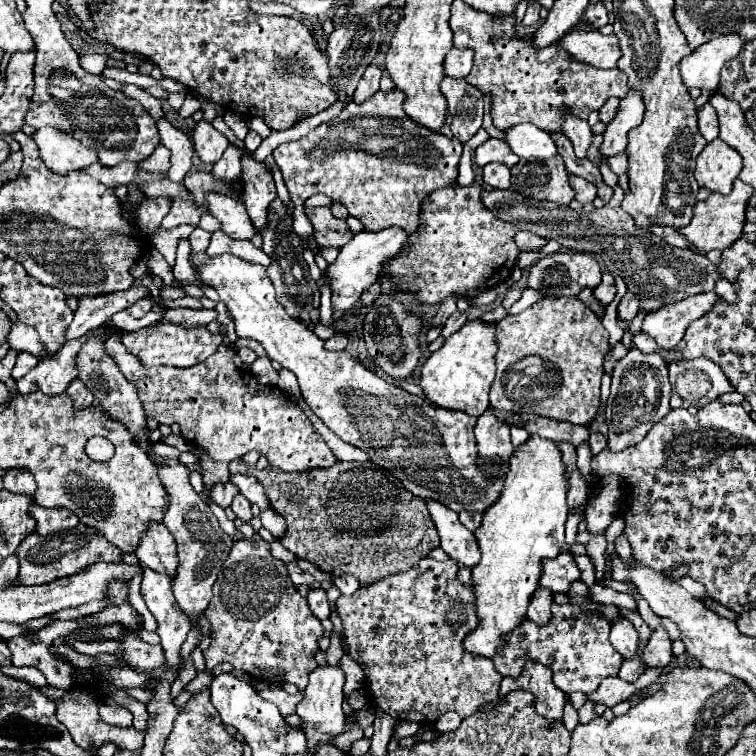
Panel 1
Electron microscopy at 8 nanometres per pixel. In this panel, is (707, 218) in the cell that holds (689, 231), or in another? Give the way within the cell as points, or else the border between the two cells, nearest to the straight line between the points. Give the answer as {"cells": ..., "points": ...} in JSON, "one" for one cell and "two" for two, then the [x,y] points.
{"cells":"one","points":[[697,222]]}

